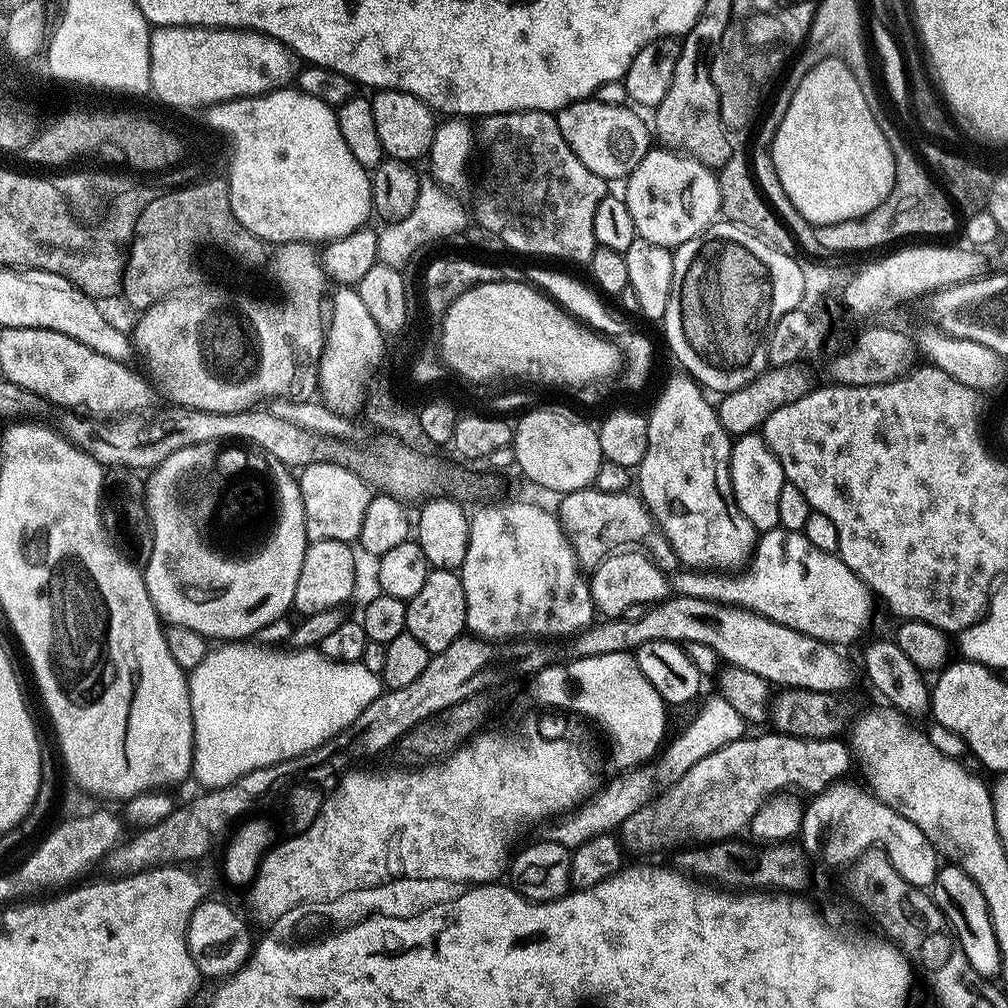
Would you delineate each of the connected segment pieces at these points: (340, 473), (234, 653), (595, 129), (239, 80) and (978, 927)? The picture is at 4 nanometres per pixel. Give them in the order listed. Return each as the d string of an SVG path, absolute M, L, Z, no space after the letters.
M318 460L299 469L302 506L306 514L306 534L309 541L333 540L343 544L359 541L362 520L373 498L364 480L356 472L343 468L343 463Z
M224 642L213 647L202 660L201 665L191 669L188 676L188 693L190 694L190 706L192 707L192 770L191 775L204 790L230 786L242 774L250 774L250 770L258 770L262 766L277 764L283 760L289 760L295 756L301 756L304 752L314 750L322 746L326 741L339 737L356 719L374 702L382 693L381 677L370 674L363 662L354 664L338 664L335 660L326 658L319 650L287 650L288 652L267 652L264 648L250 648L246 642Z
M595 98L587 100L575 100L574 103L568 104L564 108L559 109L555 113L558 122L558 130L562 130L562 138L566 138L566 142L570 146L570 150L574 150L574 154L582 162L582 166L586 166L586 170L590 170L594 174L598 174L602 179L615 182L616 179L626 178L638 166L638 162L642 162L642 158L648 153L650 147L650 128L644 125L644 120L639 116L639 111L633 110L625 105L607 104L600 102Z
M156 26L151 29L148 45L154 96L172 108L192 110L200 101L219 100L236 92L244 95L271 86L282 88L294 76L288 49L261 32Z
M951 862L945 863L936 875L936 881L930 888L930 895L944 913L944 919L956 931L960 939L959 951L966 954L970 966L978 970L985 978L996 978L1000 974L1000 951L998 938L994 932L990 910L986 906L986 898L982 898L982 890L962 869Z

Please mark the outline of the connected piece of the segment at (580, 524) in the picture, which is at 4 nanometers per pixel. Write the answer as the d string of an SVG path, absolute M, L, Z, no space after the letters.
M595 486L577 492L563 493L564 500L558 507L561 524L564 525L576 549L576 555L584 566L595 566L625 546L636 546L654 530L654 517L647 504L635 491L606 494Z

